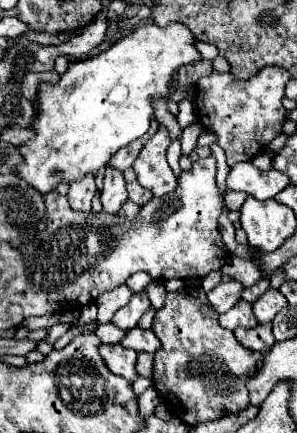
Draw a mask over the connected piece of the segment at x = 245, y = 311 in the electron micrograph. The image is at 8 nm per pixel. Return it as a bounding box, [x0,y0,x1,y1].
[219,301,259,331]

